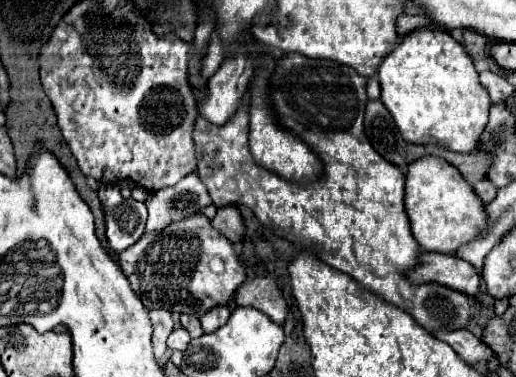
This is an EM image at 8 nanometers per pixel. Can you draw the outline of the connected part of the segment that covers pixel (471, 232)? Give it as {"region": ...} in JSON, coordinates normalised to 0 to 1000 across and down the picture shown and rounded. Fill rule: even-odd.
{"region":[[[843,414],[808,419],[785,446],[785,562],[808,647],[828,668],[859,674],[882,674],[890,653],[921,637],[944,584],[940,541],[893,472],[890,451]]]}

